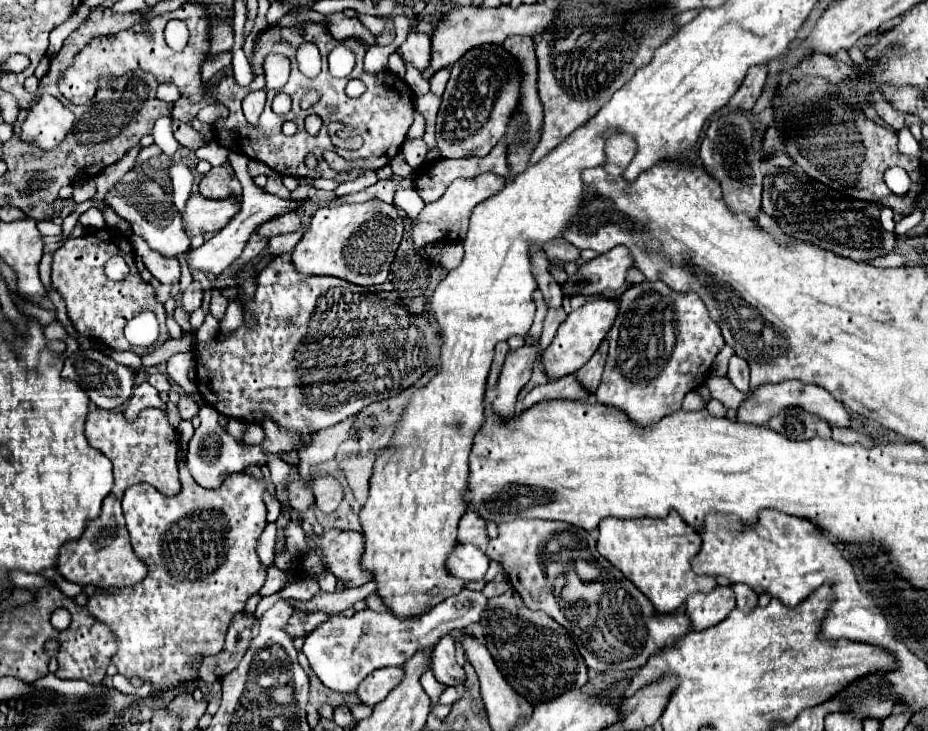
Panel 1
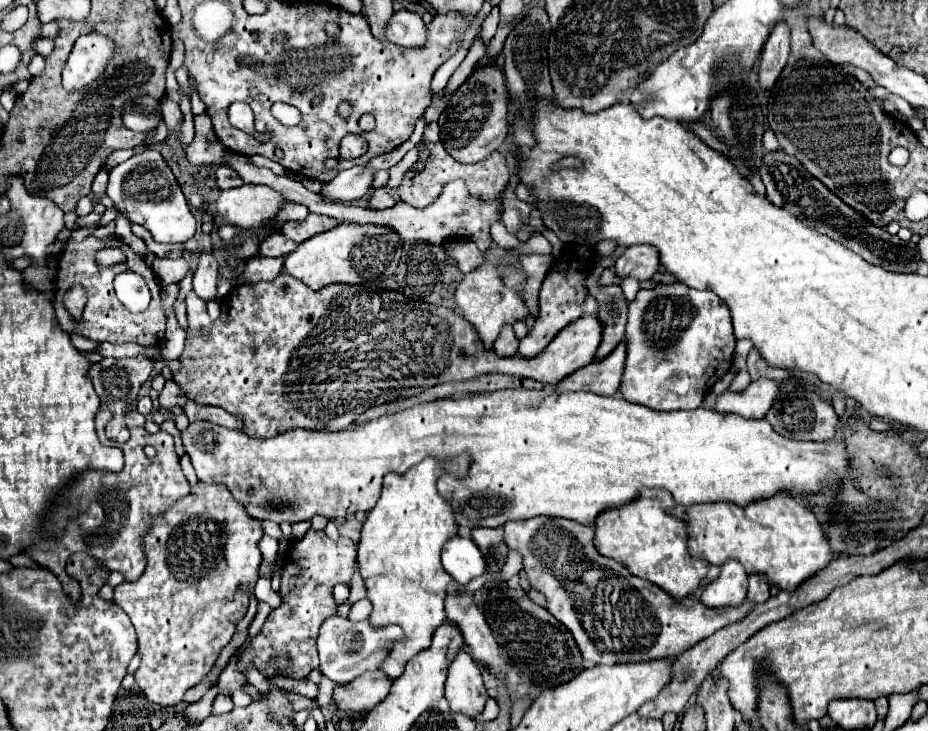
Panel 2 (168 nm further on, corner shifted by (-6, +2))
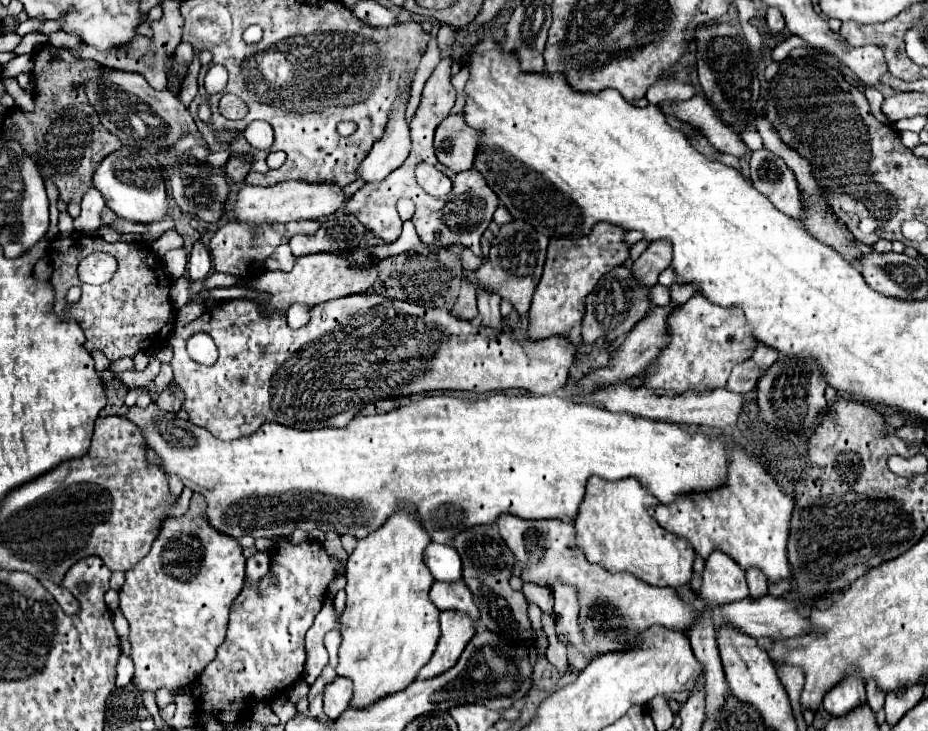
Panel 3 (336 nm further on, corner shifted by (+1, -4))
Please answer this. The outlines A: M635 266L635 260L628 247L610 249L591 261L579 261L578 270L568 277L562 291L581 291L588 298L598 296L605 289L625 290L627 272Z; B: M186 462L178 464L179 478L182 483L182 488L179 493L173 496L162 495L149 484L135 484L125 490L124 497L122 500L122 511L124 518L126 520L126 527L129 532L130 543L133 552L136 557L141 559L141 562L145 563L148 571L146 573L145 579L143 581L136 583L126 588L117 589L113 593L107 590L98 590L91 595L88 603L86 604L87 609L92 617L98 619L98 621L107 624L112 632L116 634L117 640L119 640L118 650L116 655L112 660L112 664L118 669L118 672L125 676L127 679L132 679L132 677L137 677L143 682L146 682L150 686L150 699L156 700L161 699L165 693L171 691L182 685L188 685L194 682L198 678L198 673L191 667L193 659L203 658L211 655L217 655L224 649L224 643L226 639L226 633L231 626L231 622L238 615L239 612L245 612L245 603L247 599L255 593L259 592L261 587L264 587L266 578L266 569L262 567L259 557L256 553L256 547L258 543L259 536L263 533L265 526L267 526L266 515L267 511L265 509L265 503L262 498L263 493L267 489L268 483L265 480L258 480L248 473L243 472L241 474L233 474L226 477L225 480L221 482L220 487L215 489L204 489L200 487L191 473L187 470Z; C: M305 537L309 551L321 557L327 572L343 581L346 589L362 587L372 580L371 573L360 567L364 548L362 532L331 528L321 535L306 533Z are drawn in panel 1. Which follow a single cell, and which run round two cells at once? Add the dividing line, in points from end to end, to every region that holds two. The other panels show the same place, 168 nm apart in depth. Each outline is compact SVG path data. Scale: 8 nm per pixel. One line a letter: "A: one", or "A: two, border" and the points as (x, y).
A: one
B: one
C: one

